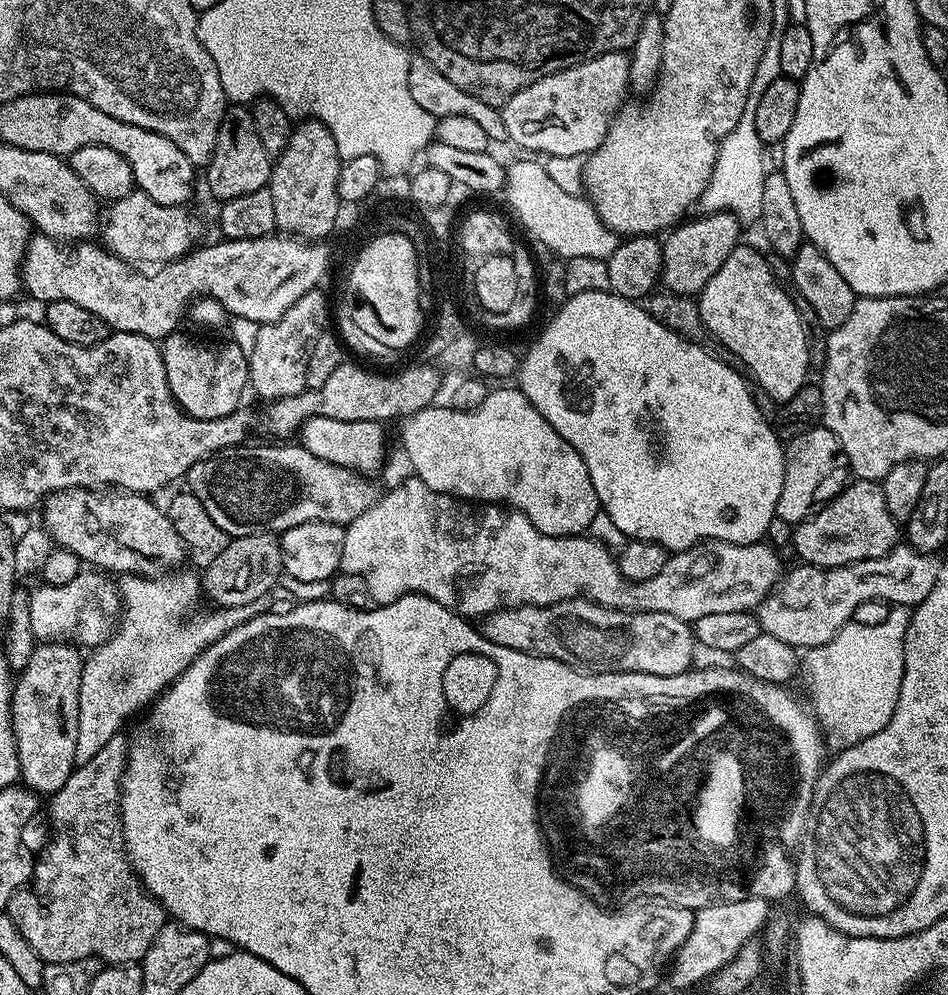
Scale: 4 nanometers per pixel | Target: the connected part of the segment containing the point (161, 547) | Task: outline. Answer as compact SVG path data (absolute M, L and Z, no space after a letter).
M71 488L65 492L54 492L43 501L44 521L42 527L63 551L73 552L85 565L108 574L120 572L129 576L167 576L185 563L186 553L178 530L170 522L167 511L155 504L155 499L138 492L123 490L93 490Z

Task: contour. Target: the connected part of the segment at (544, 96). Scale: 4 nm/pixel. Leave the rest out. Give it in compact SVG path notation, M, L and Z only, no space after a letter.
M607 52L593 60L583 60L581 64L570 66L561 72L550 74L514 94L504 103L502 109L508 140L516 143L520 148L529 148L529 153L545 152L548 156L580 156L587 157L606 138L613 118L620 111L629 95L628 56L622 52Z

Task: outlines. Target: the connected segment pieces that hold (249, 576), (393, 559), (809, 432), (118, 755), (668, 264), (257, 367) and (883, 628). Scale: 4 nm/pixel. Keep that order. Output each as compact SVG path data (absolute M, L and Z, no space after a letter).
M259 532L258 534L233 537L222 550L221 554L214 558L210 566L203 571L201 589L203 595L214 602L219 608L237 608L249 605L254 598L262 598L269 595L272 589L281 583L284 563L282 562L282 550L280 549L280 537L275 532Z
M419 478L411 479L402 481L397 488L392 488L389 492L385 491L370 510L358 514L358 518L354 518L354 522L350 522L344 528L342 562L340 563L340 567L345 573L348 571L352 576L360 576L361 582L368 587L368 592L376 599L373 601L377 605L394 602L399 596L419 594L434 598L434 602L451 608L452 611L465 618L473 618L472 616L476 616L475 618L483 618L489 616L491 612L500 612L503 608L520 608L523 604L546 606L559 600L572 600L576 596L581 595L607 608L617 608L618 610L626 610L627 612L661 612L662 614L674 614L674 618L694 622L698 618L703 618L706 614L752 612L772 593L773 588L779 584L782 575L782 567L780 568L781 553L767 542L758 544L731 544L730 542L722 542L721 540L701 540L693 543L692 547L686 549L684 552L669 555L666 566L662 566L662 571L655 578L646 578L646 582L630 582L618 570L613 549L609 548L607 544L601 544L600 541L592 539L587 534L581 534L579 536L547 536L538 531L530 522L530 518L526 518L520 512L509 510L507 507L498 504L469 502L455 496L447 496L445 492L439 492L430 486L426 486L426 482L422 482Z
M823 426L808 428L802 434L791 437L784 449L784 485L782 486L782 494L778 498L776 516L794 526L802 520L809 520L814 513L820 512L826 507L849 483L849 480L848 459L835 434Z
M121 734L110 738L110 742L106 742L106 746L102 746L102 750L98 750L98 754L94 754L94 758L90 758L90 762L72 769L70 778L66 778L66 786L62 786L62 790L51 793L50 800L52 800L52 805L49 808L47 805L46 808L46 816L50 821L50 839L35 857L30 881L30 888L33 888L36 892L21 890L16 892L14 898L10 898L8 903L6 910L10 914L10 918L14 918L14 926L18 926L18 930L22 930L22 934L26 937L26 942L30 942L30 946L34 946L34 950L38 950L38 954L44 959L45 964L74 962L91 956L97 956L99 960L104 961L105 965L135 964L143 961L146 950L150 950L150 942L154 942L158 930L162 930L162 926L166 923L166 913L163 906L144 889L144 883L136 875L136 871L132 868L132 863L128 860L128 854L124 851L124 831L120 821L120 783L124 777L124 767L128 765L130 740L126 736Z
M709 212L697 215L697 220L688 218L671 229L663 237L662 274L663 287L679 296L699 297L701 290L718 274L718 266L730 258L730 254L741 243L740 219L733 212Z
M319 287L310 290L277 321L261 324L255 329L256 341L252 344L252 352L250 348L247 353L248 379L251 391L265 396L265 401L298 395L308 388L306 366L310 362L310 350L314 350L314 342L318 342L318 334L329 327L328 300L321 292Z
M906 604L889 607L886 619L878 626L862 626L849 622L822 646L807 649L802 656L802 680L808 683L808 696L811 711L816 717L827 747L832 750L848 748L860 740L878 734L890 722L894 706L898 706L898 694L902 690L904 673L904 639L910 626L912 608Z

